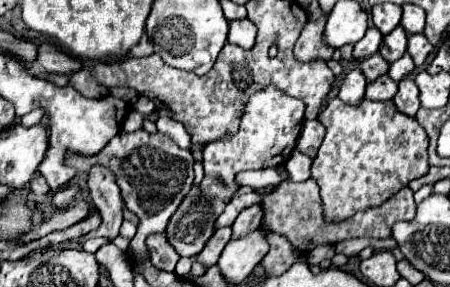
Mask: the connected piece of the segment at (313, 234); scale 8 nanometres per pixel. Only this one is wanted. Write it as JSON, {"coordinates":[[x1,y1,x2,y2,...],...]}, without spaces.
{"coordinates":[[308,179,304,183,282,181,272,193,268,193,264,197,262,209,264,209,264,219,262,219,264,229,288,237,288,241,300,253,308,253,316,245,336,245,344,239,354,239,354,237,384,239,384,237,390,235,394,223,412,221,414,215,416,215,416,203,412,199,412,191,406,187,406,189,400,189,396,195,392,195,388,201,384,201,378,207,358,211,344,221,326,221,320,195,316,193,316,181,314,179]]}

